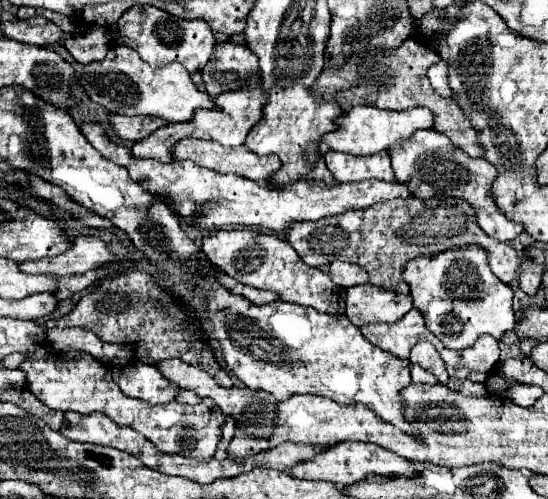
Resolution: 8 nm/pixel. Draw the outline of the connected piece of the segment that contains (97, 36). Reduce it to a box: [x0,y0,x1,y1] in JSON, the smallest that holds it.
[64,27,112,65]

